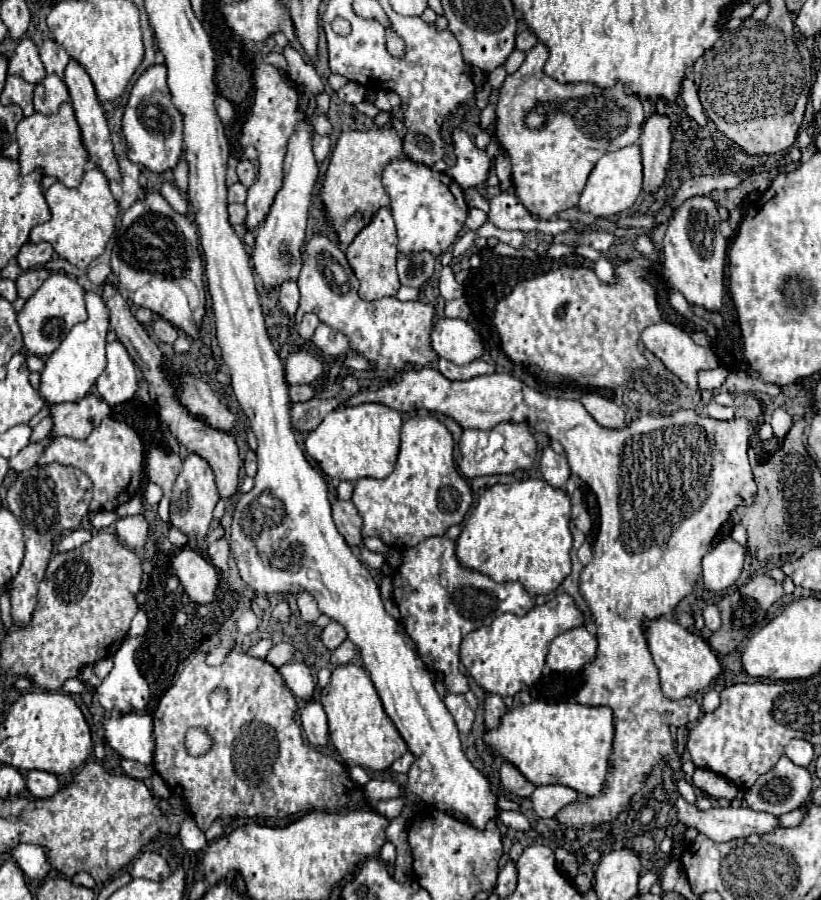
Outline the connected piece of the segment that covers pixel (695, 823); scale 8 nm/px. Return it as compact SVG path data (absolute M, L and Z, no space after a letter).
M678 797L674 803L676 809L676 817L680 823L684 823L686 827L692 827L704 835L708 835L712 841L724 843L724 841L732 841L738 837L748 837L748 835L762 835L762 833L770 833L778 827L778 819L770 813L754 813L750 807L712 807L708 811L700 811L696 805L688 803L684 797Z

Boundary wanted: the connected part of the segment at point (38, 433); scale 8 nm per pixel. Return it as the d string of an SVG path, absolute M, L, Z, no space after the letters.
M44 417L44 419L34 427L34 431L32 431L32 443L34 443L34 441L40 441L42 437L46 437L46 435L52 431L52 425L54 425L52 417Z

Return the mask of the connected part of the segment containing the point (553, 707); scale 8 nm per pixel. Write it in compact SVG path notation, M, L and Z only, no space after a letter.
M576 701L518 705L502 717L498 729L486 731L484 741L494 755L514 761L522 775L534 785L562 783L584 797L596 797L604 789L614 739L614 719L610 707L588 707Z

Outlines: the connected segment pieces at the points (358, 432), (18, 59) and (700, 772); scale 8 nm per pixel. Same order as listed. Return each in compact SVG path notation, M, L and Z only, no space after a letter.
M382 403L340 405L308 435L306 451L328 477L356 481L362 477L384 479L392 473L400 451L402 415Z
M22 39L8 61L8 73L26 79L28 83L40 83L46 77L44 65L38 55L38 47L32 39Z
M696 769L694 777L692 777L692 783L714 799L726 797L726 799L732 801L738 793L738 787L734 783L726 781L722 775L718 775L714 771L708 771L708 769Z

